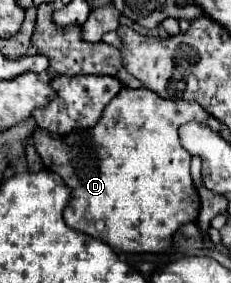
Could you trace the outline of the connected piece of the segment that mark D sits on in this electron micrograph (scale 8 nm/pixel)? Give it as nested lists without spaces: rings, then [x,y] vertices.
[[[123,89],[103,109],[101,119],[89,131],[73,131],[55,139],[45,129],[33,133],[33,143],[45,167],[63,177],[73,189],[73,199],[65,211],[65,223],[111,247],[129,253],[159,253],[173,245],[173,235],[181,225],[197,219],[201,209],[199,193],[189,173],[191,155],[181,147],[177,129],[192,121],[206,125],[209,113],[199,103],[165,101],[147,89]]]

